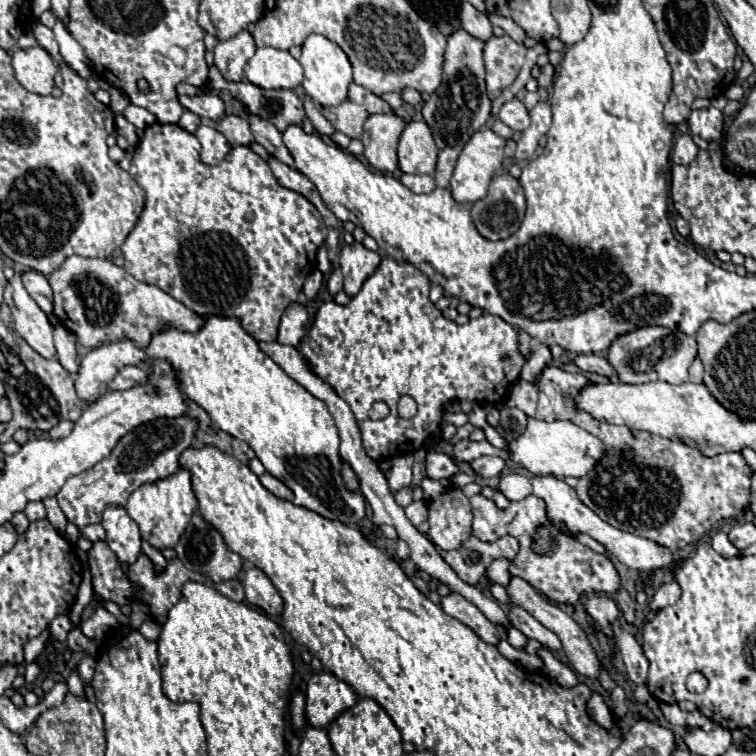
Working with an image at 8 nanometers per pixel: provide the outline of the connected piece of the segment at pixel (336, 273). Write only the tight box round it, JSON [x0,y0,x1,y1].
[327,270,343,296]

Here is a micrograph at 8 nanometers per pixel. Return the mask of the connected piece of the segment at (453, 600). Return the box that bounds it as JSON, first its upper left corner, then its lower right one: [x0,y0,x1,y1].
[441,592,501,646]

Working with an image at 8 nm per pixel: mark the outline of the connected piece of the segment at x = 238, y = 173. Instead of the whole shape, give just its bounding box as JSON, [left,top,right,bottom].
[121,122,327,342]

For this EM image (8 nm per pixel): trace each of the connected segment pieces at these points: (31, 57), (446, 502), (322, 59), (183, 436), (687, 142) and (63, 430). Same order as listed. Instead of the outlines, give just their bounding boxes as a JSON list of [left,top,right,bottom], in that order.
[[13,46,59,96],[429,488,471,550],[299,34,353,106],[57,416,197,530],[673,134,699,164],[49,420,73,440]]

